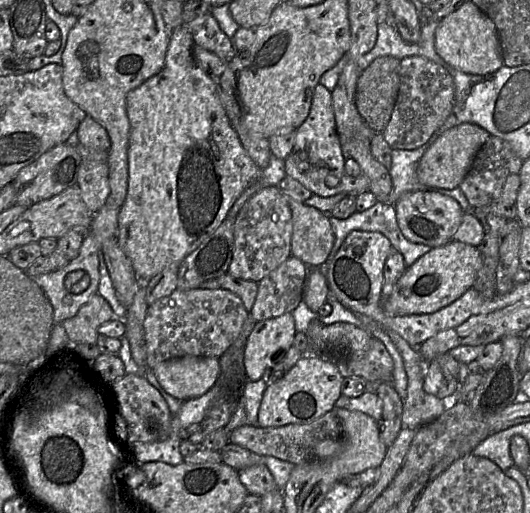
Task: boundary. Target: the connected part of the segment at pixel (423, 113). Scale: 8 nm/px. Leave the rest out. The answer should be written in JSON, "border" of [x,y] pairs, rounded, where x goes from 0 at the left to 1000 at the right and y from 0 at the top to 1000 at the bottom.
{"border":[[[796,109],[757,115],[755,170],[736,234],[719,257],[740,288],[783,290],[811,273],[853,218],[857,156],[834,127]]]}

